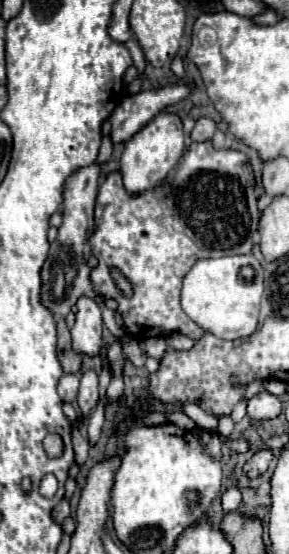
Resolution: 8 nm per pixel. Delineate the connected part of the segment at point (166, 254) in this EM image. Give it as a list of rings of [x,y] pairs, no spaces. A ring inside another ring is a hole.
[[[205,140],[193,142],[167,180],[151,190],[129,194],[121,178],[121,172],[111,172],[99,186],[95,230],[91,236],[91,252],[99,260],[91,270],[93,290],[103,300],[113,298],[119,302],[117,312],[123,318],[123,326],[137,340],[175,332],[199,340],[205,330],[183,312],[179,304],[181,282],[201,258],[251,252],[259,208],[249,158],[241,150],[217,150],[211,140]],[[211,154],[229,154],[229,160],[211,158]],[[111,266],[119,268],[131,280],[135,290],[131,300],[123,298],[113,286],[109,276]]]

